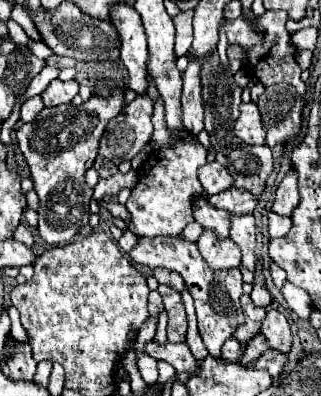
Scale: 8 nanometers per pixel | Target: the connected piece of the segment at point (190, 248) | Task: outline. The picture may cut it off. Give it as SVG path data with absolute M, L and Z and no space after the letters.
M156 236L156 238L138 238L138 244L128 252L128 256L132 258L132 262L136 264L142 264L146 268L168 268L172 272L178 272L184 282L186 282L186 288L190 292L190 296L194 298L194 306L196 306L196 316L198 316L198 330L200 330L200 336L208 348L208 352L218 358L220 356L220 348L222 344L234 334L234 330L244 322L244 314L242 314L242 308L240 308L240 296L242 296L242 274L238 268L230 268L230 270L212 270L200 250L198 250L198 244L196 242L190 242L190 240L184 240L182 236Z

